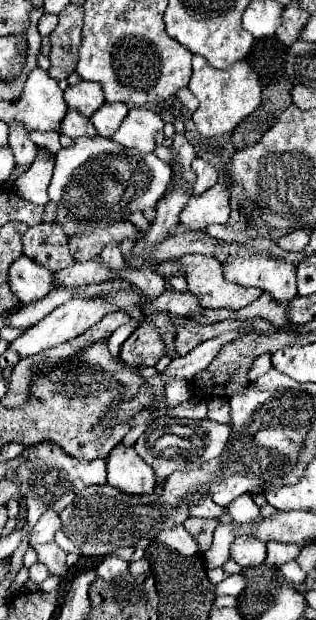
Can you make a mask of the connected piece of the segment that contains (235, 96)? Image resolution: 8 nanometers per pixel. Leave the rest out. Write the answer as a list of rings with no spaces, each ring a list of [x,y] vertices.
[[[194,55],[194,73],[188,83],[188,89],[198,97],[200,105],[194,111],[192,119],[196,123],[198,133],[204,137],[214,137],[232,131],[244,117],[248,117],[262,99],[262,87],[258,81],[258,75],[246,61],[238,61],[230,65],[228,69],[214,69],[208,65],[208,61],[200,55]]]

